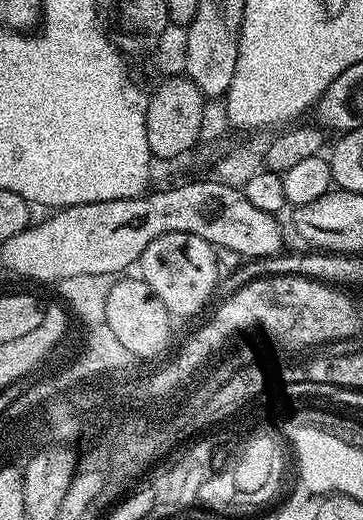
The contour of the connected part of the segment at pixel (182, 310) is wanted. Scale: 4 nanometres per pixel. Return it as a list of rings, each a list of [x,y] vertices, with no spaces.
[[[164,233],[159,235],[141,253],[139,276],[155,291],[159,303],[167,307],[174,318],[193,317],[209,301],[213,288],[219,285],[219,266],[216,248],[209,245],[199,235],[190,233]]]

